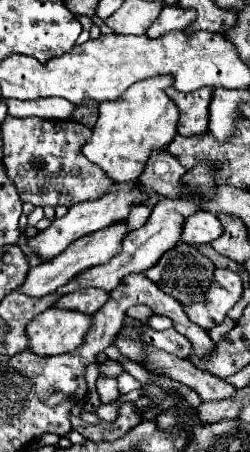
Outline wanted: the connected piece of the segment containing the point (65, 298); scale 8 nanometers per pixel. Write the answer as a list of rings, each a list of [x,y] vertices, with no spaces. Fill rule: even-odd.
[[[77,289],[77,291],[71,291],[67,295],[61,295],[55,305],[61,309],[81,311],[81,313],[93,315],[105,305],[107,297],[109,295],[103,289]]]

